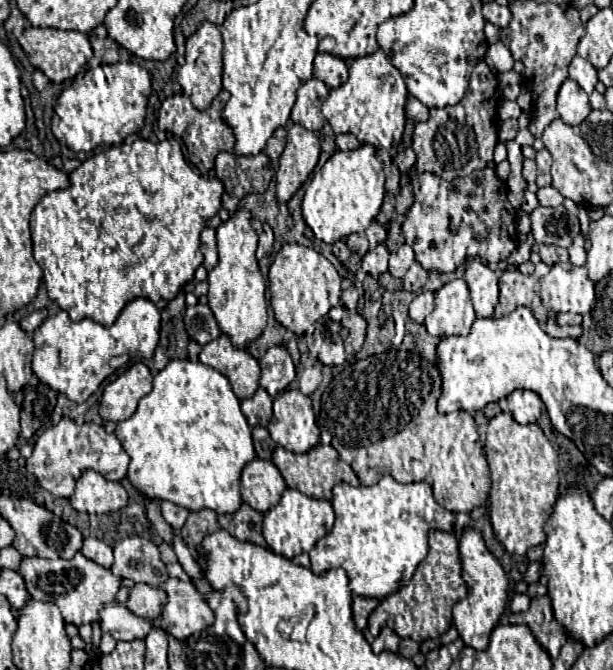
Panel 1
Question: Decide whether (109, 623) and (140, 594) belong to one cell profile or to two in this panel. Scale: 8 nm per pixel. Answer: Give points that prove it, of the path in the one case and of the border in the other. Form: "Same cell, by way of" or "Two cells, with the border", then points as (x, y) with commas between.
Two cells, with the border (124, 604), (137, 616), (142, 616), (145, 620), (155, 623)

